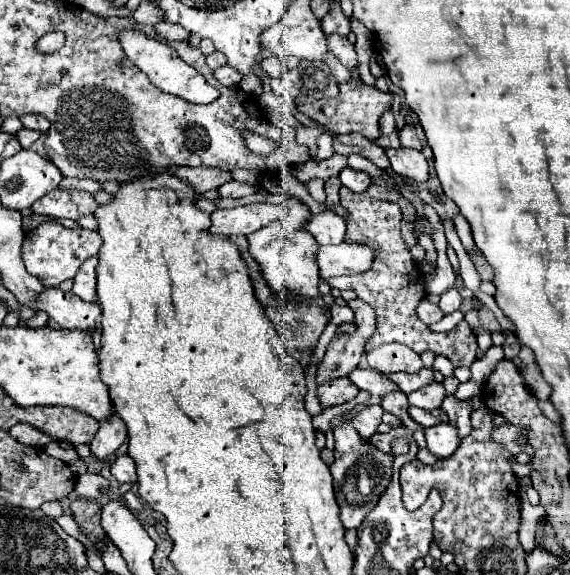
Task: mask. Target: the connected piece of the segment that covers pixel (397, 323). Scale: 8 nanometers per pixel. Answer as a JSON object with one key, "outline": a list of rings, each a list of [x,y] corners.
{"outline":[[[341,188],[341,206],[347,210],[347,244],[367,244],[373,240],[377,248],[373,266],[359,274],[359,276],[339,276],[339,278],[329,278],[329,286],[337,290],[353,290],[363,302],[373,306],[377,314],[377,330],[375,334],[367,340],[365,350],[373,350],[381,344],[389,342],[401,342],[415,350],[417,354],[423,354],[425,350],[431,350],[433,354],[443,354],[447,356],[455,368],[459,366],[471,366],[477,360],[477,340],[469,324],[463,320],[459,326],[455,326],[451,332],[431,332],[427,324],[423,324],[417,318],[417,306],[427,290],[425,290],[425,276],[419,272],[417,262],[411,256],[409,246],[401,238],[401,210],[393,202],[385,200],[375,200],[367,192],[355,194],[349,188]]]}

